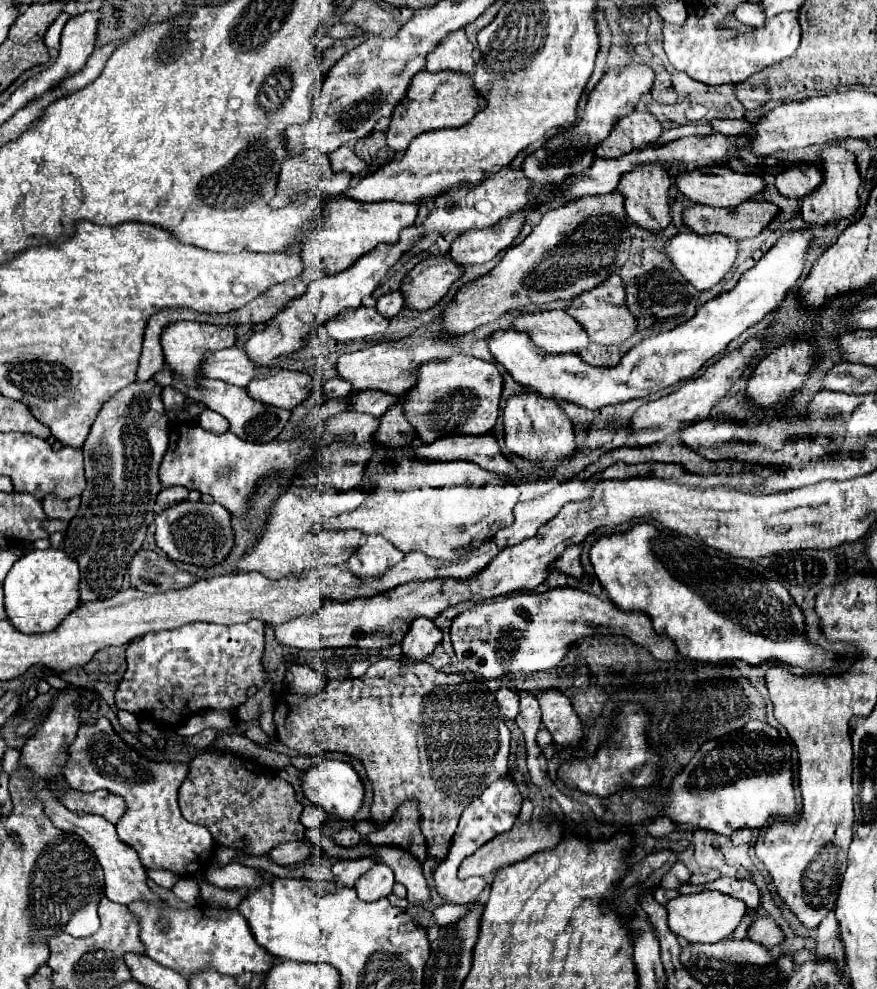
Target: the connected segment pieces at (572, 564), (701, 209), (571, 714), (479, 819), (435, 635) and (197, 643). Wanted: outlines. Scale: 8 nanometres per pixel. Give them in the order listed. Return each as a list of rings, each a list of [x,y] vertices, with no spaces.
[[[572,545],[564,551],[564,555],[560,555],[560,559],[556,559],[556,563],[552,563],[552,567],[548,567],[550,571],[560,571],[568,577],[574,579],[582,579],[584,577],[584,567],[580,563],[580,553],[582,553],[582,545]]]
[[[748,201],[730,209],[696,205],[684,211],[684,219],[692,231],[700,235],[720,233],[732,239],[760,235],[778,215],[780,209],[768,201]]]
[[[542,691],[538,693],[542,709],[542,725],[550,731],[556,747],[580,747],[584,741],[582,723],[562,691]]]
[[[510,777],[510,779],[498,779],[498,781],[494,781],[492,787],[488,787],[480,797],[476,797],[464,809],[464,813],[460,817],[460,823],[458,823],[458,829],[456,829],[456,835],[452,839],[450,853],[448,853],[446,861],[442,861],[440,867],[434,873],[436,887],[446,887],[446,893],[440,893],[446,901],[450,901],[450,903],[472,903],[472,901],[476,901],[476,897],[482,893],[482,889],[486,885],[484,879],[464,879],[464,881],[460,881],[456,877],[458,867],[460,867],[460,863],[462,863],[464,857],[472,855],[478,847],[482,847],[484,843],[488,843],[490,839],[494,839],[498,833],[508,831],[516,823],[516,819],[518,819],[520,805],[522,805],[522,795],[518,791],[516,781]]]
[[[414,619],[410,631],[402,639],[402,655],[404,659],[416,663],[424,661],[436,645],[442,641],[442,631],[430,619]]]
[[[252,619],[244,625],[212,625],[212,623],[190,623],[172,631],[148,633],[138,641],[132,641],[126,649],[126,671],[116,691],[118,709],[130,711],[138,717],[152,717],[158,729],[178,729],[190,715],[202,709],[240,707],[246,701],[250,687],[266,685],[266,671],[262,667],[264,653],[264,623]]]

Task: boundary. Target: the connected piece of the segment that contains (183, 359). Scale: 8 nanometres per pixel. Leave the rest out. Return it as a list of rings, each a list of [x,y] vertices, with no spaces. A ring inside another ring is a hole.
[[[178,321],[170,325],[162,333],[162,349],[166,357],[166,365],[184,379],[190,387],[196,387],[204,377],[200,375],[200,363],[204,361],[206,353],[218,351],[232,347],[236,343],[236,333],[234,327],[216,327],[216,325],[202,325],[202,323],[192,323],[192,321]]]

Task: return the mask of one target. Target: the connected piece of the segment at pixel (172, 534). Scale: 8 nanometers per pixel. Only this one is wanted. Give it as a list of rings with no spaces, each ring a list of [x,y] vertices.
[[[202,501],[176,503],[164,513],[156,515],[156,545],[174,561],[192,563],[198,567],[212,567],[222,563],[234,547],[234,529],[230,523],[230,513],[218,505],[206,505]]]

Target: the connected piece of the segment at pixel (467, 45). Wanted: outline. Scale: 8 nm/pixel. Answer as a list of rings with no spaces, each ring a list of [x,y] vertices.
[[[464,29],[454,31],[452,35],[444,37],[436,51],[432,51],[426,57],[426,69],[436,73],[436,71],[460,71],[460,73],[470,73],[474,67],[472,61],[472,43],[468,41]]]

